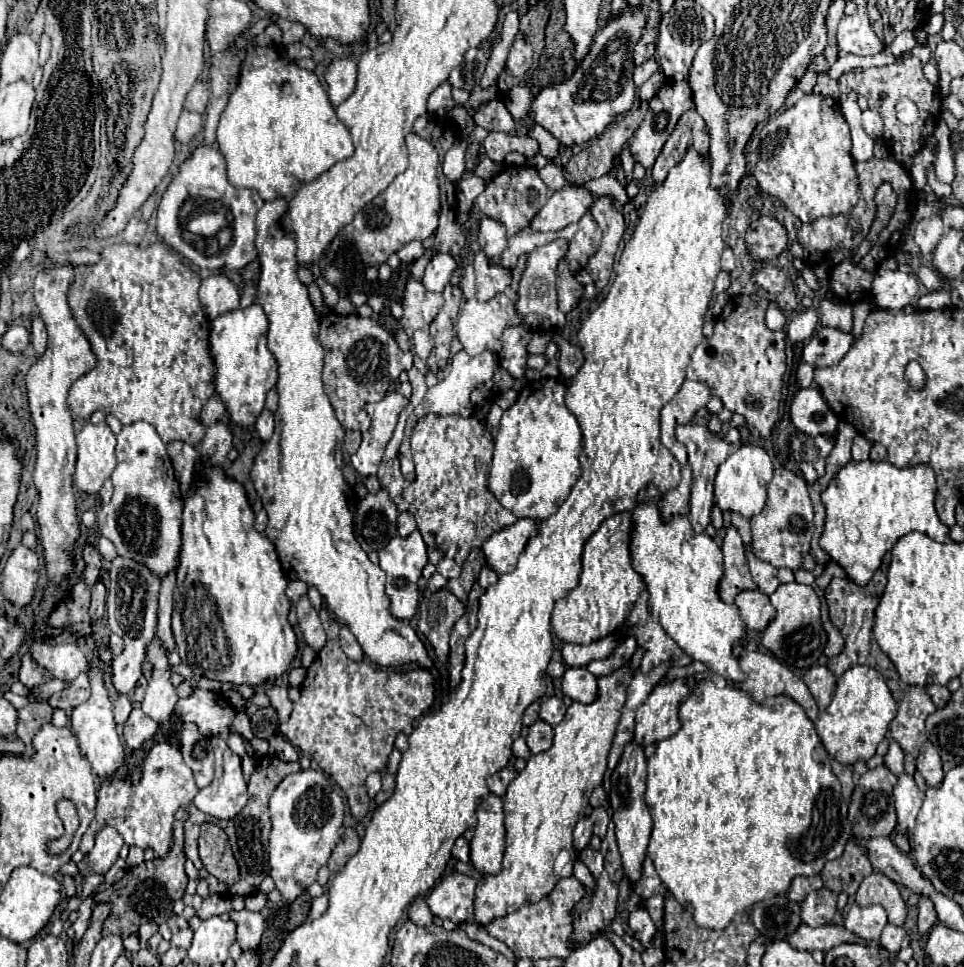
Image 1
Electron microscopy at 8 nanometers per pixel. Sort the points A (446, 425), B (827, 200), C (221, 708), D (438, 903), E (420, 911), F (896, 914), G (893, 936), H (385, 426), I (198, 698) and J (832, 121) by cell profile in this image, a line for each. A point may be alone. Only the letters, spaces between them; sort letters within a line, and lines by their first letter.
A
B J
C I
D
E
F
G
H

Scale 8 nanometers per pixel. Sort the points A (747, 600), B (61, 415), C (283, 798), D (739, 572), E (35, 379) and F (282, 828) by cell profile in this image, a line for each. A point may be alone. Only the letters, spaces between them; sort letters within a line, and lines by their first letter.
A
B E
C F
D

